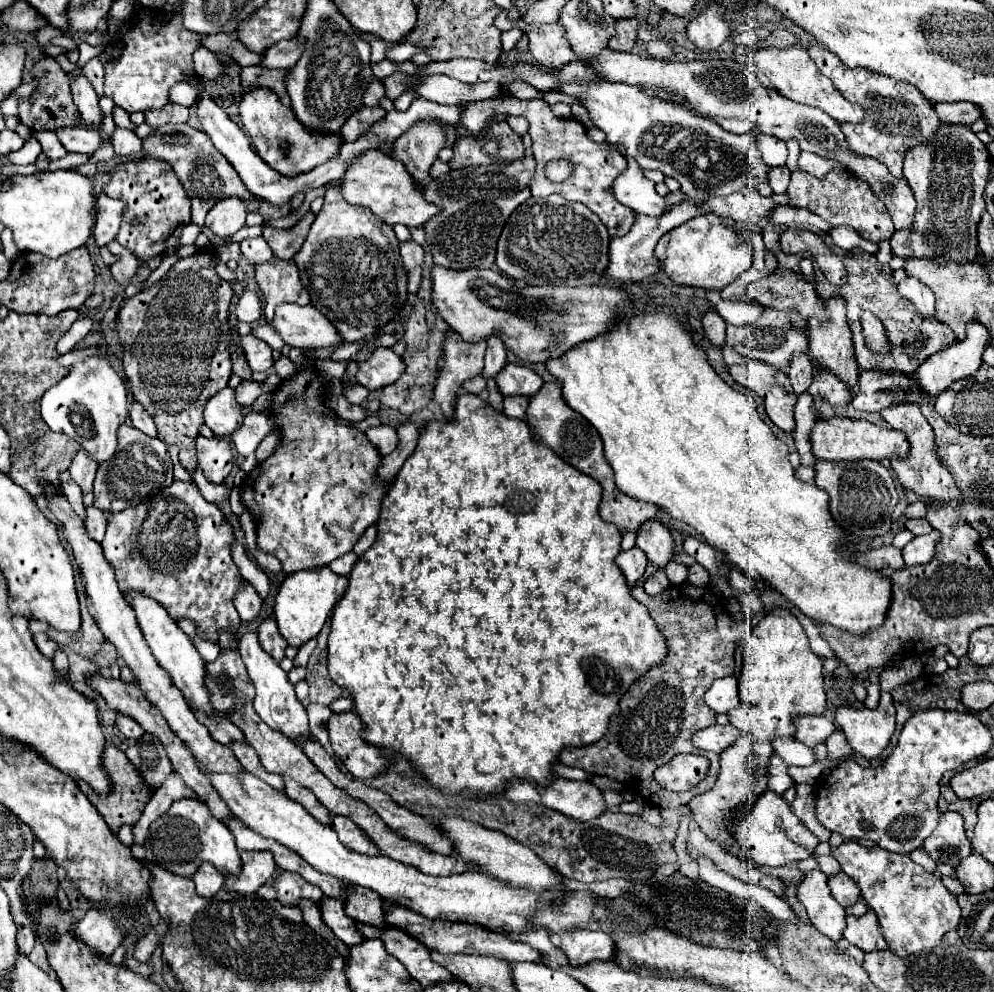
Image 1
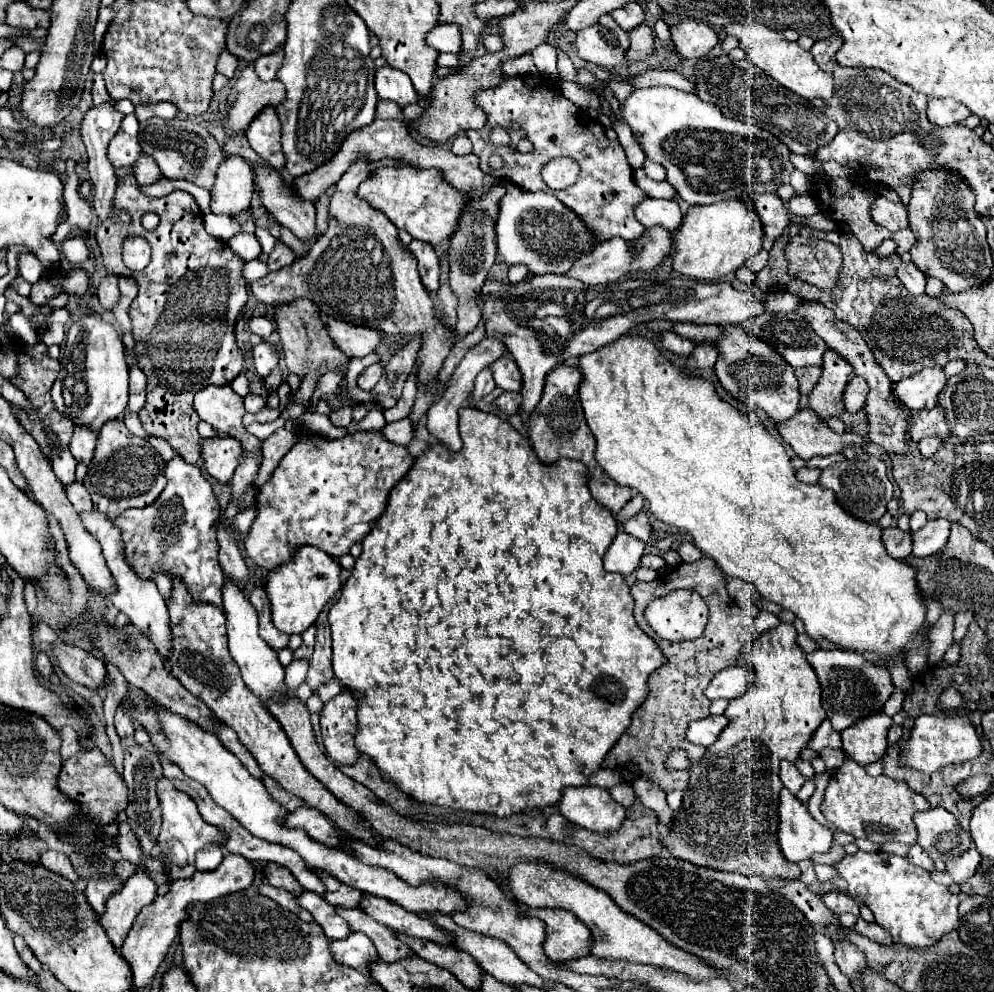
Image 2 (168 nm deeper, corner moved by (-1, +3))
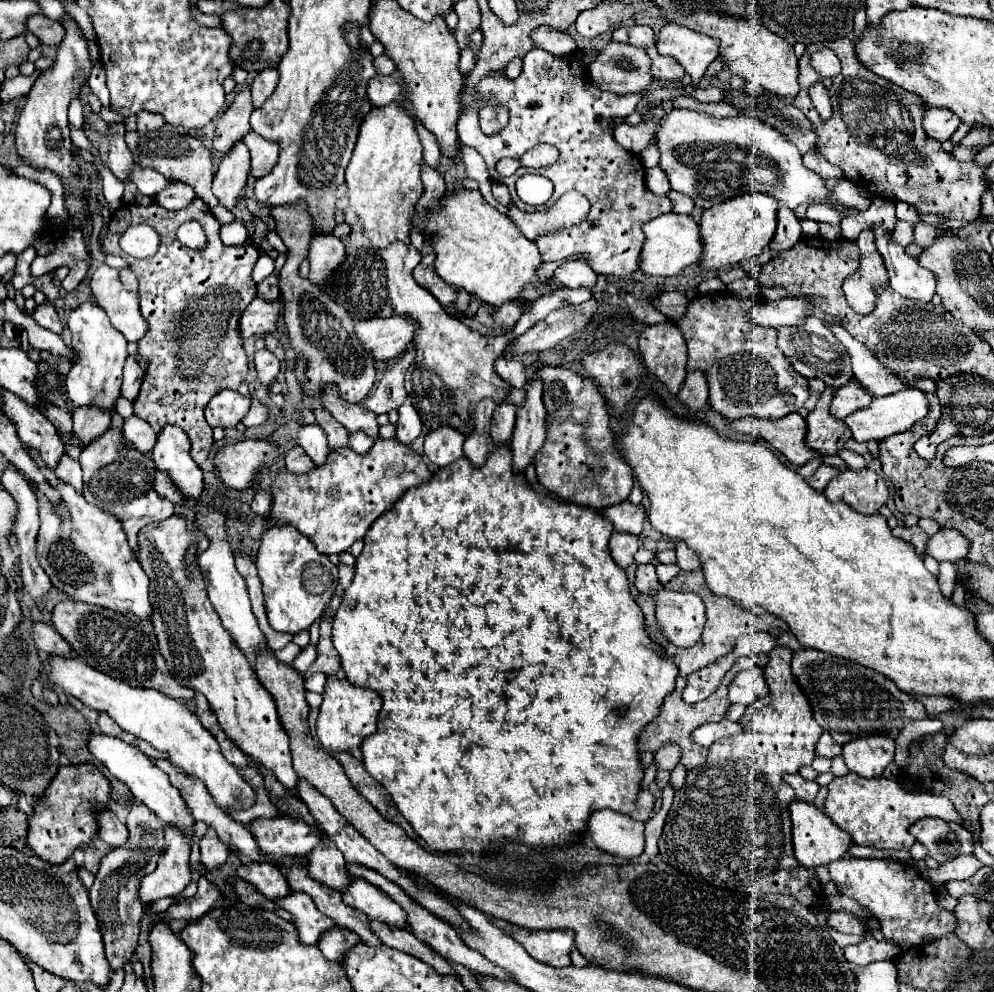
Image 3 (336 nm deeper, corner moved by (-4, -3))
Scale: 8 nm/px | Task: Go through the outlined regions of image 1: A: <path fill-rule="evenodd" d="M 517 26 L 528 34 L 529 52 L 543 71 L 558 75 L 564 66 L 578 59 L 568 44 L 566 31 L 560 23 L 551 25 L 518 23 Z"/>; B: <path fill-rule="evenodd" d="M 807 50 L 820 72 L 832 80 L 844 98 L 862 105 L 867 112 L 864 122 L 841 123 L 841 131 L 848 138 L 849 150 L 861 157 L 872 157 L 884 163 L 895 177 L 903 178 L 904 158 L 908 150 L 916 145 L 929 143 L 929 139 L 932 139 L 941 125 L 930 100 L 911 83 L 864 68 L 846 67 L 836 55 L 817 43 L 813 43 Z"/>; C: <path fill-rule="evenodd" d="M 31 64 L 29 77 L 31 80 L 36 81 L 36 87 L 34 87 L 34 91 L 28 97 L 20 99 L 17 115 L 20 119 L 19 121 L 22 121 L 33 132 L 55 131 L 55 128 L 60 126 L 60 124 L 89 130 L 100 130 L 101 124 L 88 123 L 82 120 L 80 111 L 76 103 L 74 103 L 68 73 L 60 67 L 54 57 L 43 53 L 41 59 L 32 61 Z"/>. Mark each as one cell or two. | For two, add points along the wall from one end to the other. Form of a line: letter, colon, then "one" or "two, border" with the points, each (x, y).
A: one
B: one
C: one

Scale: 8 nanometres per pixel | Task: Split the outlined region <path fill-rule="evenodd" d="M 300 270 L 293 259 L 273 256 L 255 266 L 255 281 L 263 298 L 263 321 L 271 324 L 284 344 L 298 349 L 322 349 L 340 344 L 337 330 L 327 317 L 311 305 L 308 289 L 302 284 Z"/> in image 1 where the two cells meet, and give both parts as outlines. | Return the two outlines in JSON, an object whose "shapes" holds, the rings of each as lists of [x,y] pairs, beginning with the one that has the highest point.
{"shapes":[[[[273,256],[255,266],[255,281],[263,298],[263,321],[272,324],[276,307],[284,303],[311,304],[308,289],[302,284],[300,270],[293,259]]],[[[284,303],[276,307],[272,328],[284,344],[298,349],[322,349],[340,344],[337,330],[314,305]]]]}

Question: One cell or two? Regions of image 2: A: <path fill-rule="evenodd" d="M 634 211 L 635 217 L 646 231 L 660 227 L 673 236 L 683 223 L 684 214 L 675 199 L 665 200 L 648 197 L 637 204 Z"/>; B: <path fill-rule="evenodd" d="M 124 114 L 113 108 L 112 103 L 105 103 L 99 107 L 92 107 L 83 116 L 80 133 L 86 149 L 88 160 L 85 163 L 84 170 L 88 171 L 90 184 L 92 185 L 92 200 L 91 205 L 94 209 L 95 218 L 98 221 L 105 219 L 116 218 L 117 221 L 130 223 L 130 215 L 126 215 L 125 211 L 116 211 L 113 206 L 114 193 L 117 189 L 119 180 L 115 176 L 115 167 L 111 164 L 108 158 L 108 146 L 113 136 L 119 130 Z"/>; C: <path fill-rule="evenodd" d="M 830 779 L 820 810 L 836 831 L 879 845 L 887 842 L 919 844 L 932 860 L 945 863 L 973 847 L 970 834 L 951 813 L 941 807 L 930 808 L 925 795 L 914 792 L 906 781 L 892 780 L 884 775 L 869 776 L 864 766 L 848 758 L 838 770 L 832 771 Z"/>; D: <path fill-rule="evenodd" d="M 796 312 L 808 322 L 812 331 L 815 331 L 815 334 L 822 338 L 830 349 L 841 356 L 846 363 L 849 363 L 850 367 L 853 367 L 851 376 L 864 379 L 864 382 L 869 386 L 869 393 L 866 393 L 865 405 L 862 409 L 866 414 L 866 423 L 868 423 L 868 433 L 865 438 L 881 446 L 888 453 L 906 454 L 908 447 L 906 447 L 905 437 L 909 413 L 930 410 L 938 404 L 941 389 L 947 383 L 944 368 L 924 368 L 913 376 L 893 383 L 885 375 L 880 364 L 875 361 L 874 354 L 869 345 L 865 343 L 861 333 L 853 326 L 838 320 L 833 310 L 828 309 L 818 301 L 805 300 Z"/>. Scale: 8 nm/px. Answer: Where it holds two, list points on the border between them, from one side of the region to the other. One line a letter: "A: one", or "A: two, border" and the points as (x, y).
A: one
B: one
C: two, border (930, 809), (919, 811), (912, 817), (916, 831), (916, 843)
D: two, border (894, 383), (891, 386), (893, 399), (910, 411)

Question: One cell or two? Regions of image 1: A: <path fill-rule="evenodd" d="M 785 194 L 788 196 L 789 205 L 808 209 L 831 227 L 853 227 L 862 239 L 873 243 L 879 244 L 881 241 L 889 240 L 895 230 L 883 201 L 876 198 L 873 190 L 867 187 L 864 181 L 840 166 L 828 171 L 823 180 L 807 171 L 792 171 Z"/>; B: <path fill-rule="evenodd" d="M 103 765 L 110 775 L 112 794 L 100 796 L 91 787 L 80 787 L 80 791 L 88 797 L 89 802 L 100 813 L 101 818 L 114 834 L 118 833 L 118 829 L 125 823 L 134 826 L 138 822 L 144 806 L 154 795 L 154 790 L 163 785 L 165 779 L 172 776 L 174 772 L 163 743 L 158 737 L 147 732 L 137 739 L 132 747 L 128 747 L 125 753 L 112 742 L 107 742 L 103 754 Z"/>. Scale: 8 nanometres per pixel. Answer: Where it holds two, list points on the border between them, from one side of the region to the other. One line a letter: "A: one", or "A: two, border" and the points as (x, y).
A: one
B: two, border (125, 753), (126, 757), (139, 772), (141, 778), (153, 790)

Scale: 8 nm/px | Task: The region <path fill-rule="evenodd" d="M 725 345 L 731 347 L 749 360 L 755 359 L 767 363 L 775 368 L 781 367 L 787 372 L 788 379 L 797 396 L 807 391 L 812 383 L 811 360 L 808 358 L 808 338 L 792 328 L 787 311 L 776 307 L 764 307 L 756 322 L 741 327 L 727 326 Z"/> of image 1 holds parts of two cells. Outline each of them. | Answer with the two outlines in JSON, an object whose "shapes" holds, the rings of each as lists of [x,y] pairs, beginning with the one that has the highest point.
{"shapes":[[[[764,307],[756,322],[741,327],[727,326],[725,345],[731,347],[749,360],[755,359],[767,363],[775,368],[788,370],[792,354],[797,352],[808,353],[809,340],[792,328],[787,311],[776,307]]],[[[797,352],[792,354],[790,358],[789,368],[786,370],[788,379],[793,387],[793,391],[797,396],[807,391],[812,383],[812,367],[808,353]]]]}

